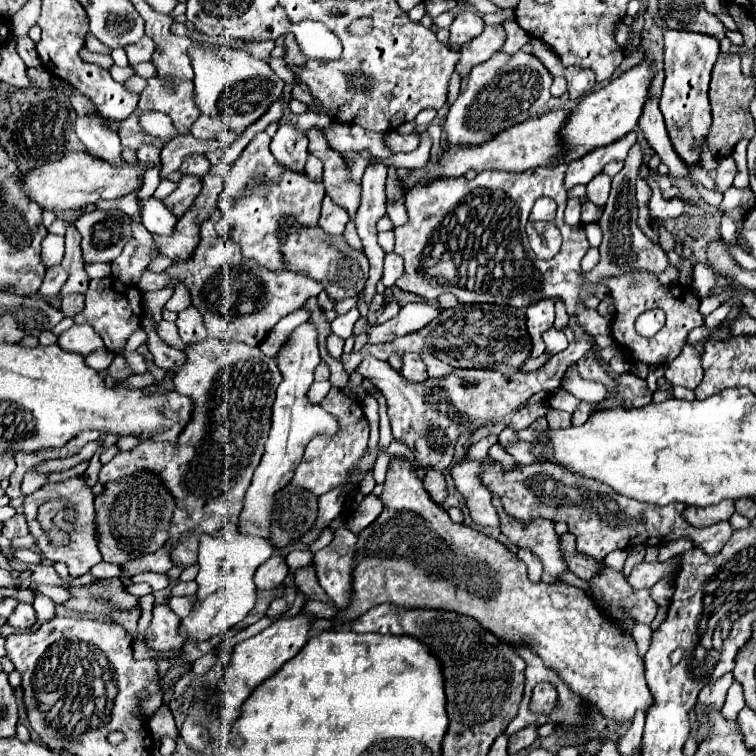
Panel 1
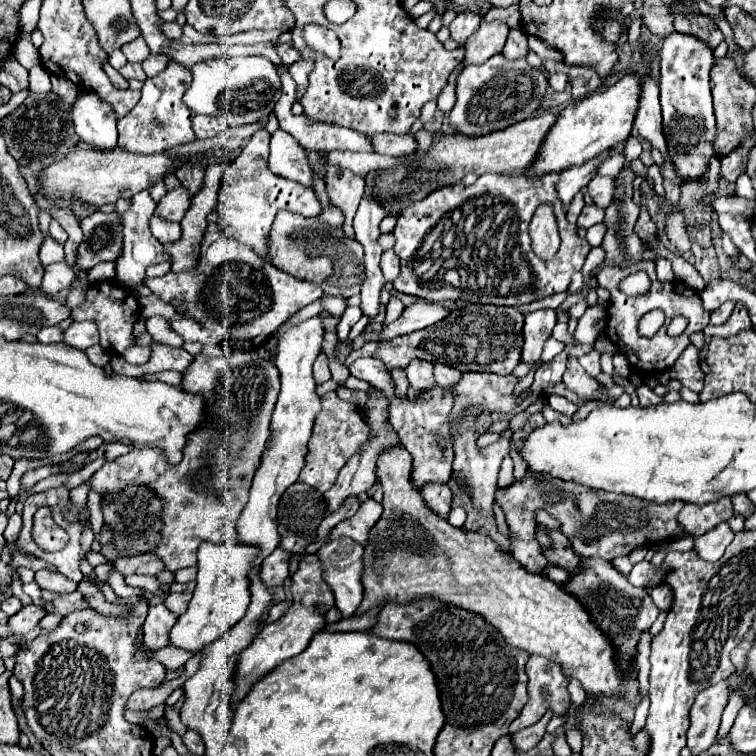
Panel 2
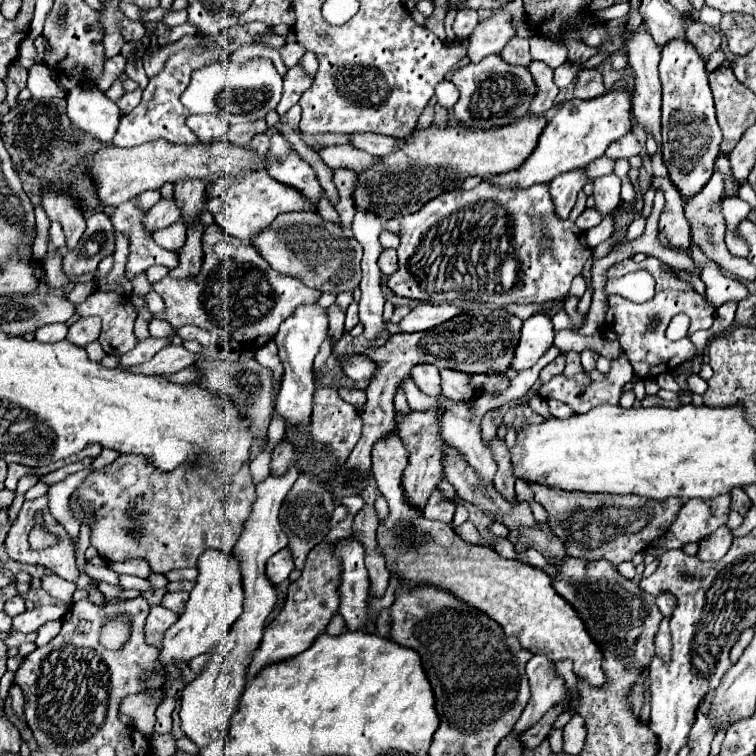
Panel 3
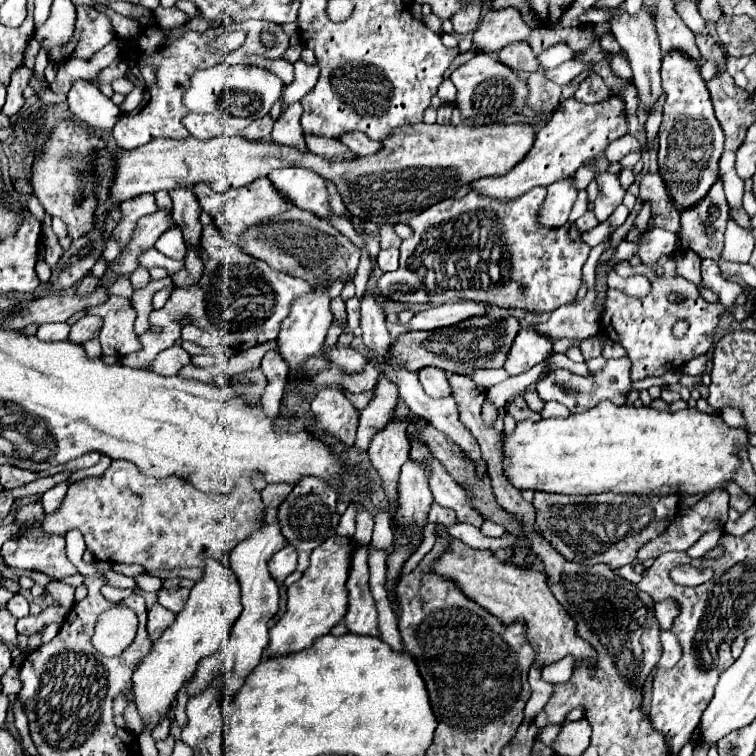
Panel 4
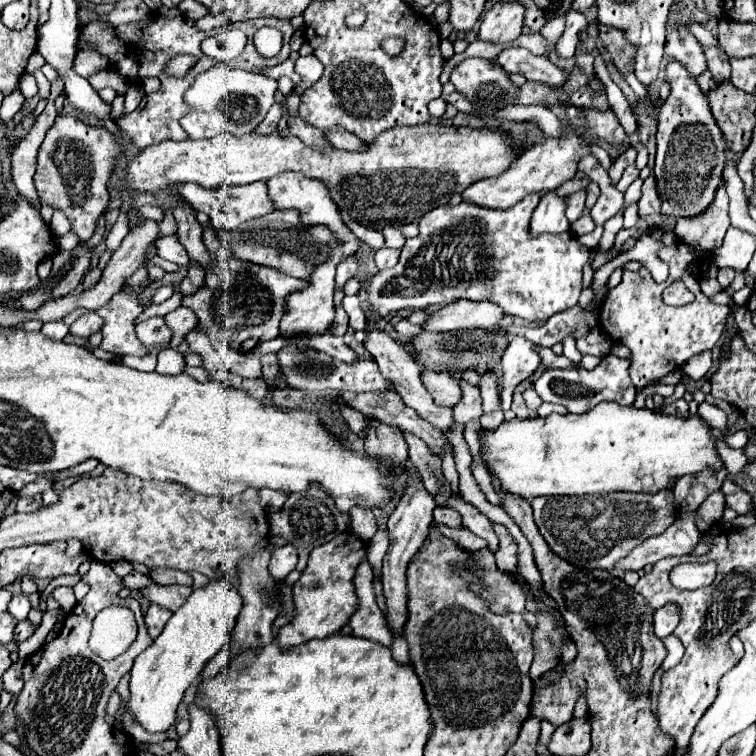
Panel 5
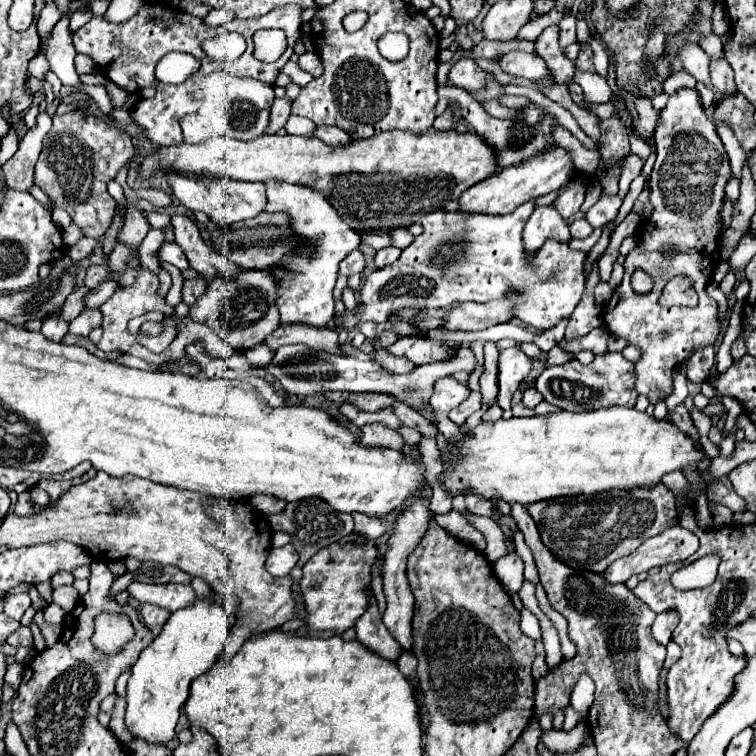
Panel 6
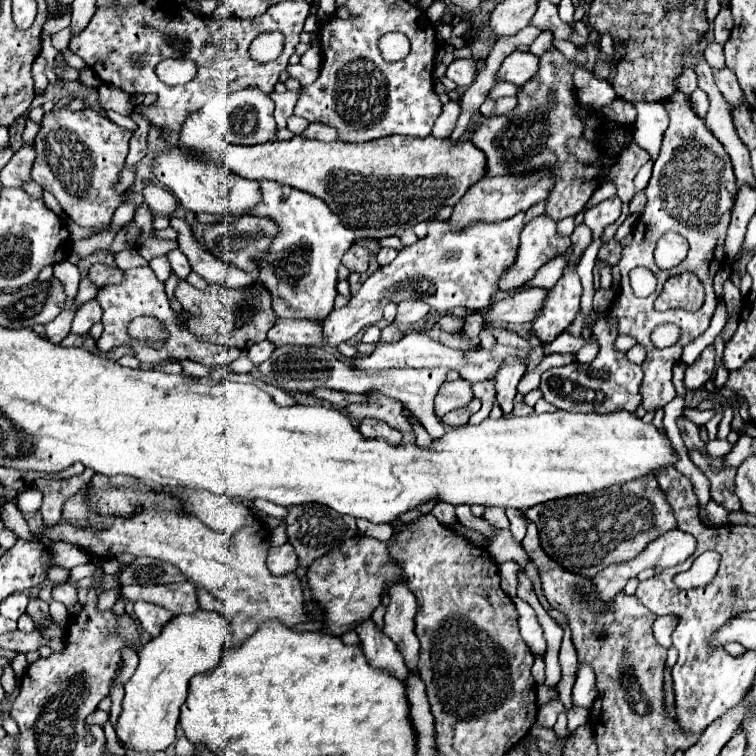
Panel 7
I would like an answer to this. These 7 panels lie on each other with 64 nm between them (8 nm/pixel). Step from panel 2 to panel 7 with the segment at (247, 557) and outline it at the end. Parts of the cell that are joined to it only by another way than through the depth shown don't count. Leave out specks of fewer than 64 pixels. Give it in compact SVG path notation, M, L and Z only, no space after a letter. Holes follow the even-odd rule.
M200 608L192 614L174 616L162 628L160 636L142 646L138 652L140 664L124 686L126 696L116 728L116 734L124 746L140 752L156 752L166 750L174 742L180 706L188 696L188 682L192 676L208 672L218 664L228 634L228 620L220 612Z

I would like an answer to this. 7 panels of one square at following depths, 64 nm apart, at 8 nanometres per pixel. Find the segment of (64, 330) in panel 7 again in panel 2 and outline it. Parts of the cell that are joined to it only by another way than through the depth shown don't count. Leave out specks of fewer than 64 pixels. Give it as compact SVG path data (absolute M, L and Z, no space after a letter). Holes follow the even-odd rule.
M48 326L48 328L42 328L42 332L36 338L38 342L44 342L44 344L62 342L62 330L58 326Z

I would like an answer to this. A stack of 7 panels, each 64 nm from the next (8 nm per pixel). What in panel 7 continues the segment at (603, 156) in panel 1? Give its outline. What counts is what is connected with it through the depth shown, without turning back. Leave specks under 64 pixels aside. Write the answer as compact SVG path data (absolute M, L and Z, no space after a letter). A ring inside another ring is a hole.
M546 214L532 218L522 234L520 234L520 248L516 256L516 264L506 272L504 280L500 282L500 290L514 290L528 280L534 278L536 270L546 264L552 256L560 256L570 246L568 236L560 236L556 232L558 222Z

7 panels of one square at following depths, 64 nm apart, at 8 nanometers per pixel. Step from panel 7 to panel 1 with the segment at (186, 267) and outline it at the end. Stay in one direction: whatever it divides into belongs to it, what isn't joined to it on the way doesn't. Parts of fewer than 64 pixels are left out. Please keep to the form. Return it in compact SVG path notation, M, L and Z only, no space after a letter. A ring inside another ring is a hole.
M150 196L150 198L136 198L140 216L142 216L142 224L148 228L148 232L152 234L172 234L174 224L178 222L178 218L170 212L168 206L164 206L162 200Z

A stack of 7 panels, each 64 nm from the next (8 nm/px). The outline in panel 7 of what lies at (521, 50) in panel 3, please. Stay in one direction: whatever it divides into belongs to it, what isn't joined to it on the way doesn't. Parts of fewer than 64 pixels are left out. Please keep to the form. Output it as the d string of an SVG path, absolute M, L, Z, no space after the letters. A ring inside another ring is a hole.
M512 52L510 56L504 58L498 70L498 78L522 86L538 74L538 68L540 68L540 58L534 56L532 52Z

